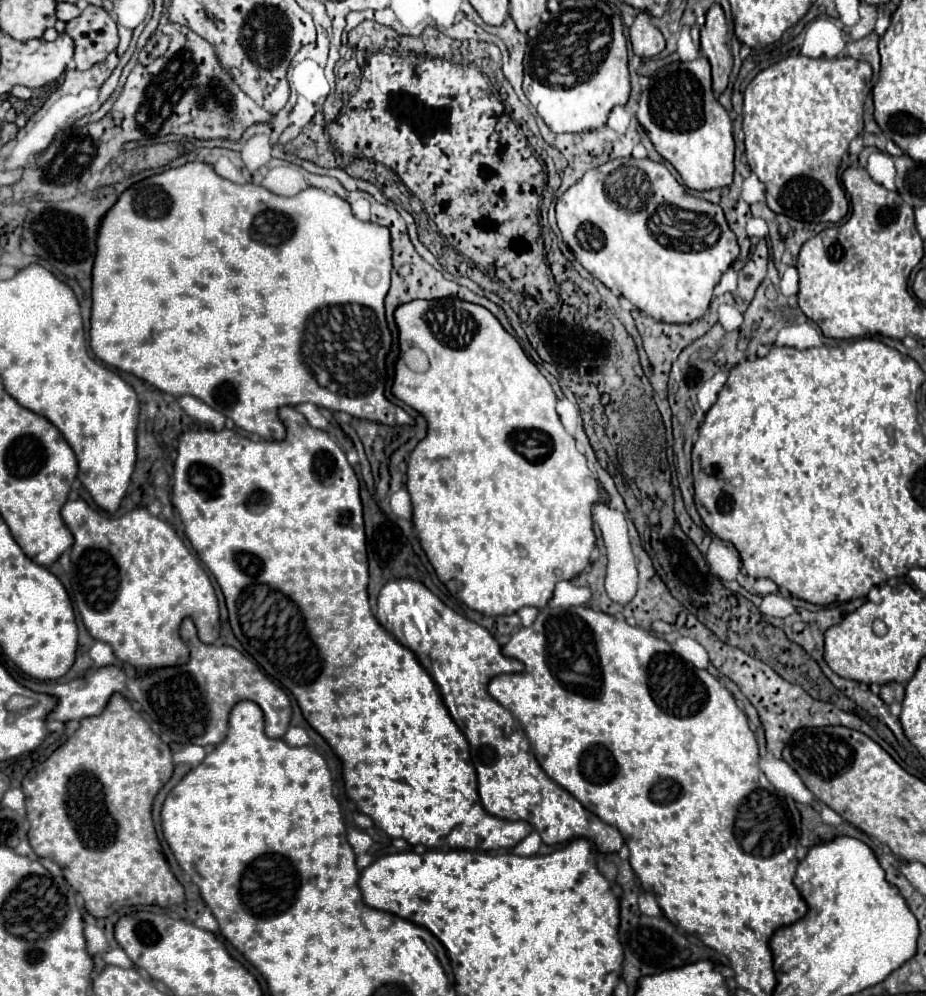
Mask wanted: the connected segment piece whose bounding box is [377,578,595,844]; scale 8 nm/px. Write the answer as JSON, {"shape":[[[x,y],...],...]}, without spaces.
{"shape":[[[401,578],[401,580],[391,580],[387,582],[377,600],[377,620],[385,630],[395,634],[395,638],[411,648],[419,662],[425,666],[425,670],[433,676],[433,680],[439,686],[439,692],[443,696],[445,706],[449,708],[451,718],[457,722],[461,732],[467,736],[469,746],[471,746],[471,760],[473,766],[477,768],[477,778],[479,778],[479,796],[485,806],[485,810],[497,818],[505,820],[525,820],[529,822],[539,834],[545,844],[561,844],[567,838],[579,838],[579,836],[589,836],[589,828],[593,824],[593,814],[577,802],[565,788],[561,788],[557,782],[553,782],[537,764],[535,756],[529,752],[529,740],[521,728],[521,724],[497,702],[491,700],[487,692],[487,684],[493,676],[497,674],[507,674],[507,672],[521,672],[523,664],[515,658],[507,658],[501,654],[499,642],[493,638],[489,630],[483,626],[467,620],[465,616],[457,614],[449,606],[445,606],[429,588],[425,588],[421,582],[411,580],[411,578]]]}

